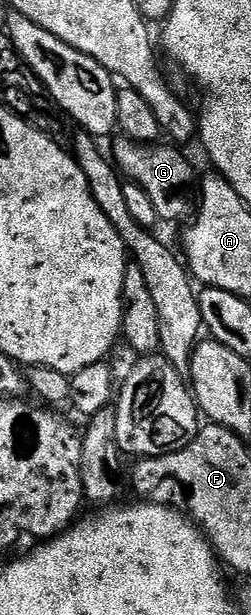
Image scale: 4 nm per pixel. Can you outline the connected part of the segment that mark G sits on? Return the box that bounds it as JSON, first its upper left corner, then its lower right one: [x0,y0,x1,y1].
[111,137,197,225]

